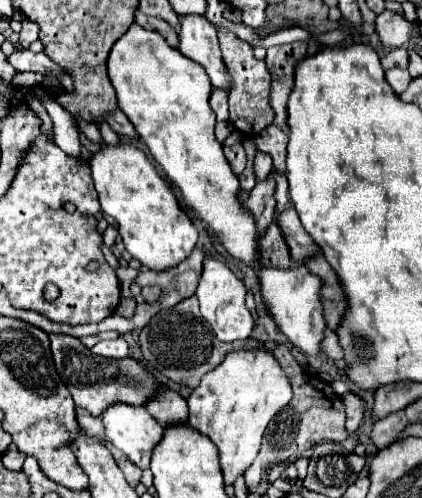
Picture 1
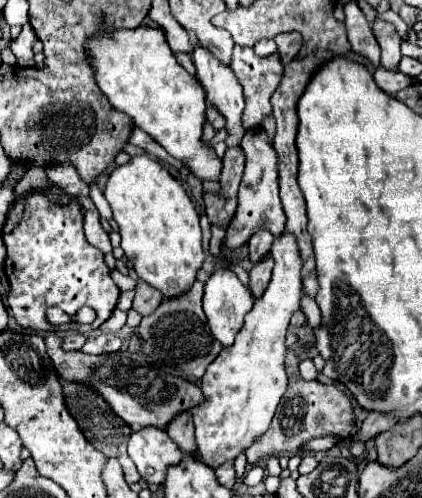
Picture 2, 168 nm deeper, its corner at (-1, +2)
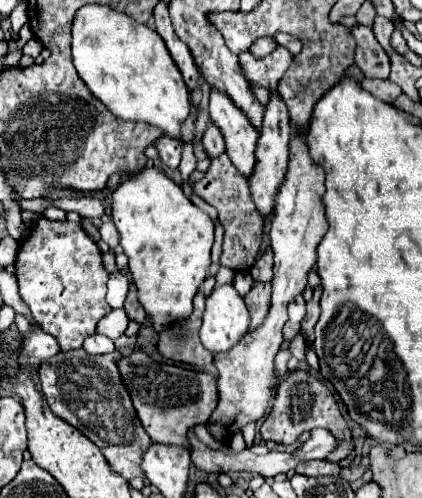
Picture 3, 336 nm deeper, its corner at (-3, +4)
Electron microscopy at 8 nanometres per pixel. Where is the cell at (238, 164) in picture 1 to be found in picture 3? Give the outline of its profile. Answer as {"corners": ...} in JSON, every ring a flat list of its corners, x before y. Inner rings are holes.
{"corners":[[220,154,212,160,206,176,198,182,194,182,194,194,204,198,208,204,212,204,218,210,218,218,224,226,224,242,222,242,222,256,220,264,226,268,232,268,234,272,248,272,252,268,254,258,262,244,262,226,264,220,258,216,256,206,252,204,250,190,248,190,248,178,238,172,238,168,230,162,228,154]]}

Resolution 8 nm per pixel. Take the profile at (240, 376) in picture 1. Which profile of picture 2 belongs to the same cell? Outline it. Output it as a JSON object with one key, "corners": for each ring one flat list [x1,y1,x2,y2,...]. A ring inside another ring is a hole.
{"corners":[[284,230,284,234,272,242,272,258,274,270,266,292,246,316,234,344,222,348,218,358,208,366,200,384,204,400,192,410,202,462,212,468,218,468,226,460,234,460,254,438,268,430,276,406,288,388,288,376,284,372,284,334,290,316,300,310,302,298,302,258,294,234]]}

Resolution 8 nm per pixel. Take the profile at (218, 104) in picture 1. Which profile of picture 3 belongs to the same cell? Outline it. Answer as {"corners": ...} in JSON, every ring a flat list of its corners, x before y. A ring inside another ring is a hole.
{"corners":[[210,122,210,126,206,128,206,132,202,136,202,144,204,144,210,158,216,158,218,154,222,154,226,150,224,148,224,136,222,136,220,128,216,124,212,124,212,122]]}

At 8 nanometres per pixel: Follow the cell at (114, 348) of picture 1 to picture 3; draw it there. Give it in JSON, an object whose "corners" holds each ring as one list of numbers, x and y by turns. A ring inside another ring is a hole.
{"corners":[[92,334,86,338,84,346,82,346,88,354,108,354,108,352,114,352,116,346,110,338,102,336,102,334]]}

